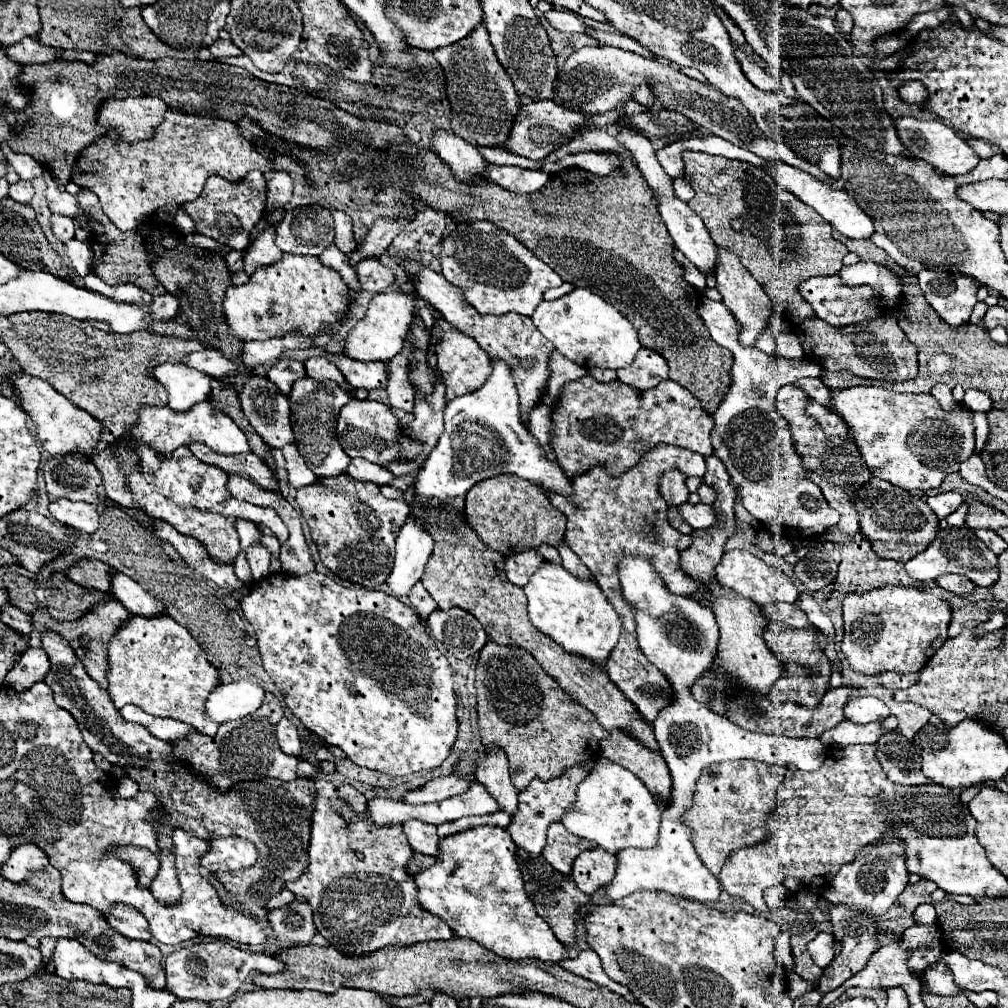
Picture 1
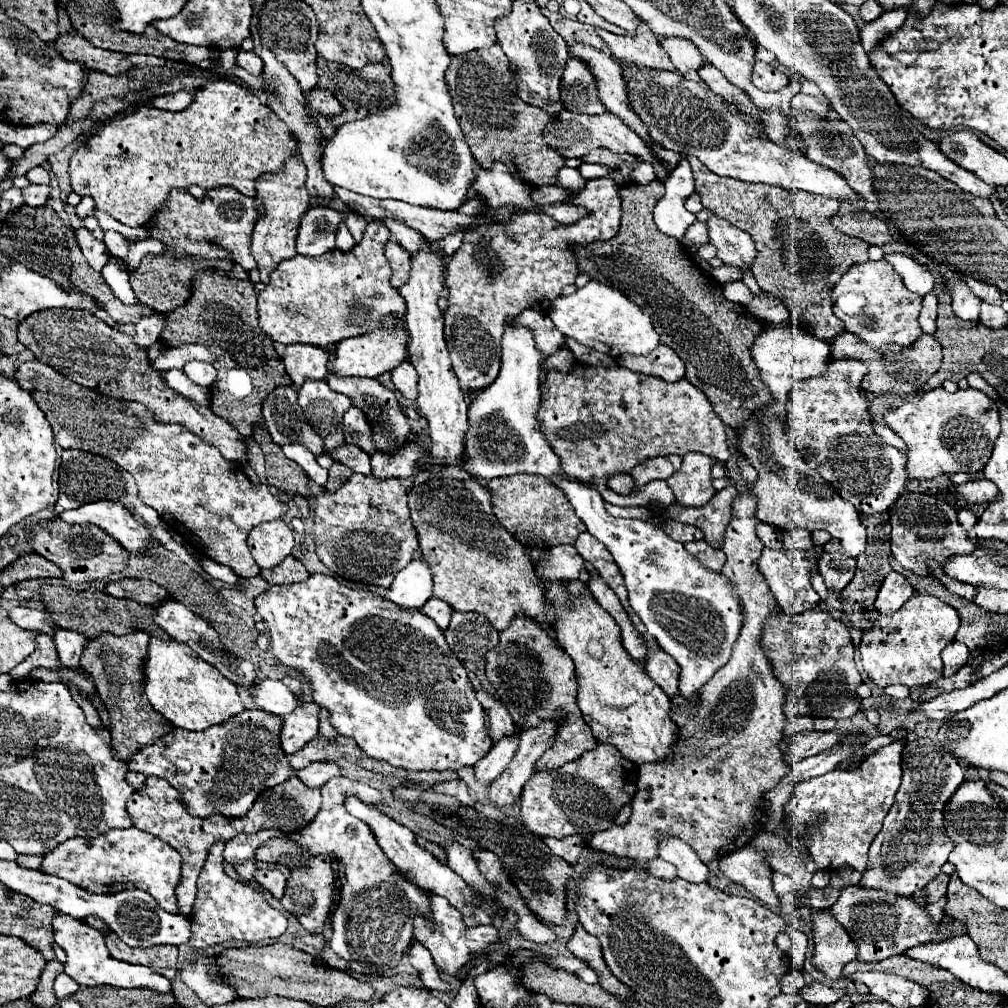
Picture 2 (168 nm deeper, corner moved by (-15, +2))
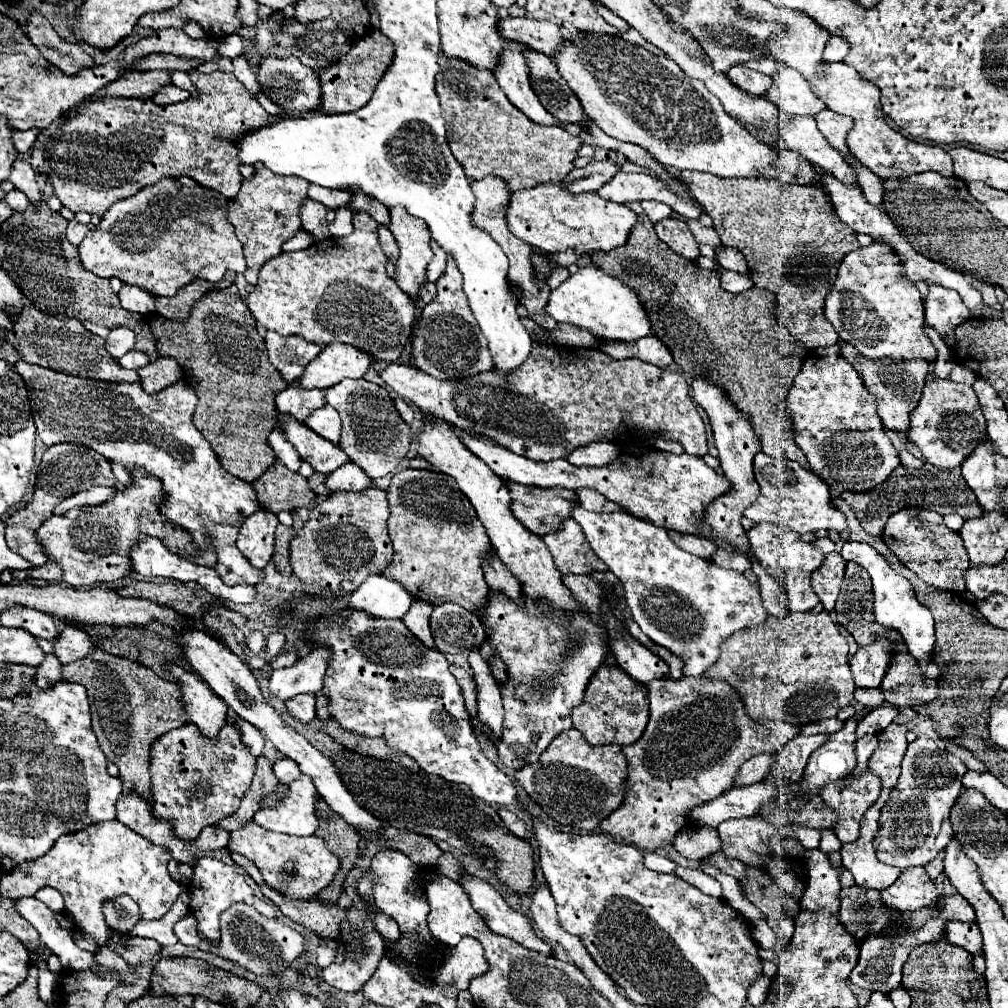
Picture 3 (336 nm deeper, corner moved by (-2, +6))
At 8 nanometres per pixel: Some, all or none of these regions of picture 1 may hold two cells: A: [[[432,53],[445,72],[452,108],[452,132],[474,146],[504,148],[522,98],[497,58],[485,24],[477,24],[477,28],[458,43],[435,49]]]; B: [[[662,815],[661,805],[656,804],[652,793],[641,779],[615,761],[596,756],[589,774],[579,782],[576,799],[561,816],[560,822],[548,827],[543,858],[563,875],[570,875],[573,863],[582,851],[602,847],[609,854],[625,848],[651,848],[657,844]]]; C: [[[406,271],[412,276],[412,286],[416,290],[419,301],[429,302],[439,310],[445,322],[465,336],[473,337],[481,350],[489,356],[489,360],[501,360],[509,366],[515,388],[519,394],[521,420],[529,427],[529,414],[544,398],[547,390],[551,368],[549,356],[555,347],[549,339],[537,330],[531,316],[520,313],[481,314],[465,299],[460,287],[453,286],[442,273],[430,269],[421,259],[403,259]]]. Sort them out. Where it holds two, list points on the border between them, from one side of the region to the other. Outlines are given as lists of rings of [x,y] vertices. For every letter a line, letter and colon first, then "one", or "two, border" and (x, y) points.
A: one
B: two, border (560, 821), (567, 830), (578, 837), (598, 845)
C: one

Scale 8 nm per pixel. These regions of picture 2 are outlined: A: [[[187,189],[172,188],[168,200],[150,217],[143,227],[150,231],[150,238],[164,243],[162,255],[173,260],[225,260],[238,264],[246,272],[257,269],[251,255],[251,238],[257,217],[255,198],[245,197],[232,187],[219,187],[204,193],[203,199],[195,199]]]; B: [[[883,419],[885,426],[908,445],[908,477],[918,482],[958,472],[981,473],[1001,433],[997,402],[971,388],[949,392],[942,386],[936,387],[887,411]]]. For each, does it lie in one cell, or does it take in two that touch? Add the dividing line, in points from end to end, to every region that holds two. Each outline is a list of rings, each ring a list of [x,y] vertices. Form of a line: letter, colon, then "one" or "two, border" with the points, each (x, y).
A: one
B: one

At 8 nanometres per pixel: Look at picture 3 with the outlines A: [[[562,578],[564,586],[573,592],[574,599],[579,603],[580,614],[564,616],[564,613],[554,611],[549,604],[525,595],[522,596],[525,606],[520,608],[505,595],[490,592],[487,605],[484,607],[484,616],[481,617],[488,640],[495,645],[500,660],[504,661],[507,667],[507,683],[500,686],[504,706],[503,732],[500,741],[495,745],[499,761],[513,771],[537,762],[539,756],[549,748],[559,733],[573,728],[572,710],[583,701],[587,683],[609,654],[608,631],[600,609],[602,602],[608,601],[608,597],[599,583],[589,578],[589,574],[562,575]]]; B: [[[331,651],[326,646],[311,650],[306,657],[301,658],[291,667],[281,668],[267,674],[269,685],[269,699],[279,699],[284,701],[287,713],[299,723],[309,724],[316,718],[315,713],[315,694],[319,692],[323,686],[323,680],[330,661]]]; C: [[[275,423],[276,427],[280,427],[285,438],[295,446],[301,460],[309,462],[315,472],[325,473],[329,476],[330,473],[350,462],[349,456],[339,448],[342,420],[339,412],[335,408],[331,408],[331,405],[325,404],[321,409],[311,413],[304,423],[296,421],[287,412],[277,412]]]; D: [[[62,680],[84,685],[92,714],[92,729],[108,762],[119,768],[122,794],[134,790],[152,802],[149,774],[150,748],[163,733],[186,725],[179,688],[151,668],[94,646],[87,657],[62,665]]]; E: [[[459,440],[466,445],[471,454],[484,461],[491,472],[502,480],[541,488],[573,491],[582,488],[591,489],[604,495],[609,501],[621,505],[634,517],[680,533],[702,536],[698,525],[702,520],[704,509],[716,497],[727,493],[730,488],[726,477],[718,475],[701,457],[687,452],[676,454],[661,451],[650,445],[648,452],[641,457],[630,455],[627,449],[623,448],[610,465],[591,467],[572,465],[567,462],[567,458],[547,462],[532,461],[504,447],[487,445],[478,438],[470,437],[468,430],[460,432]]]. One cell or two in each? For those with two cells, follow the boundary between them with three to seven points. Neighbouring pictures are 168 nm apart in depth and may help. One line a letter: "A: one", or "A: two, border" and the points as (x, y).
A: one
B: two, border (314, 694), (302, 692), (284, 701)
C: two, border (303, 424), (330, 442), (338, 445)
D: one
E: one

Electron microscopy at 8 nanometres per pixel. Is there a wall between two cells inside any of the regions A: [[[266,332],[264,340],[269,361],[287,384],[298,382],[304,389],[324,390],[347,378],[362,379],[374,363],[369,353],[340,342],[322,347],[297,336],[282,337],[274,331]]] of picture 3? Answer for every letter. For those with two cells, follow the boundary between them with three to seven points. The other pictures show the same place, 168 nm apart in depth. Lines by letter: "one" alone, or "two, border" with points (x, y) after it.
A: two, border (323, 347), (306, 365), (298, 381)

